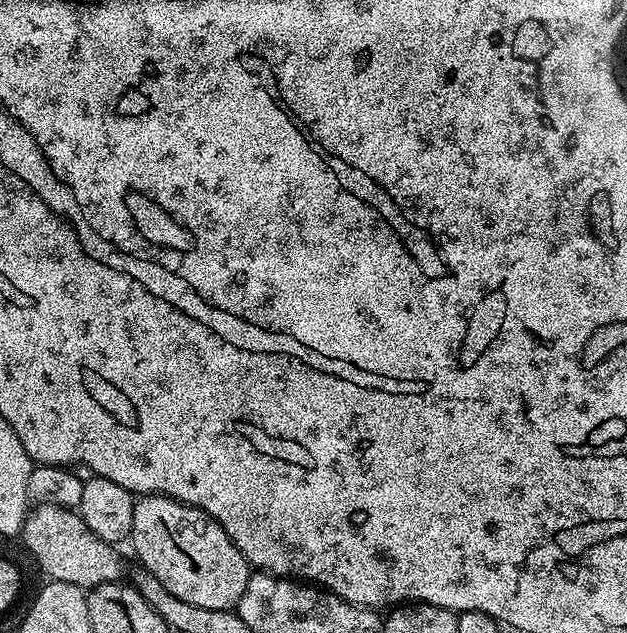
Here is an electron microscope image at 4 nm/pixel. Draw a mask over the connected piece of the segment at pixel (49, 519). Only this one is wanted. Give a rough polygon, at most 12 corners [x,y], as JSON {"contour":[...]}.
{"contour":[[31,506],[20,540],[56,583],[123,578],[77,510]]}

